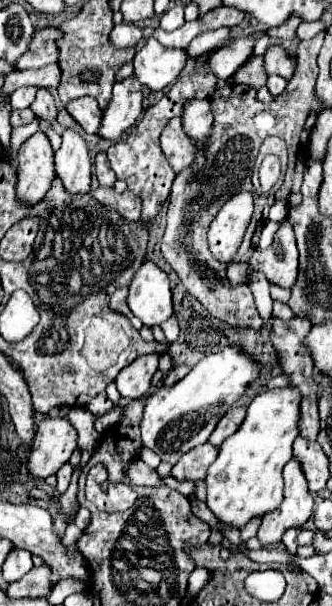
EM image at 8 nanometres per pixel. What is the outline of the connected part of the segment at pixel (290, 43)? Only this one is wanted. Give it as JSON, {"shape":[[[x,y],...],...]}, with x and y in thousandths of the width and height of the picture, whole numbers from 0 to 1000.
{"shape":[[[877,26],[877,33],[864,33],[864,40],[840,40],[840,46],[810,46],[804,56],[852,66],[852,76],[858,76],[870,86],[895,86],[901,66],[889,63],[889,50],[895,50],[901,40],[907,40],[901,30],[895,30],[895,26]]]}

